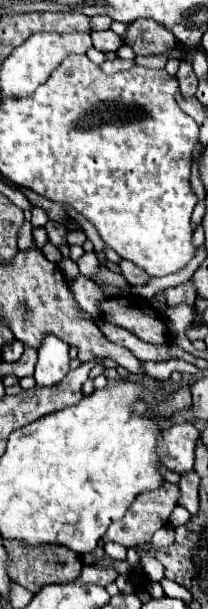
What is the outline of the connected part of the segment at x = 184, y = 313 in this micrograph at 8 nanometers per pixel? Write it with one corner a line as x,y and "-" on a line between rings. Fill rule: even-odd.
182,304
182,306
168,306
166,308
166,318
168,318
170,330
174,334
184,332
184,328
188,324
192,324
192,308
186,306
186,304

